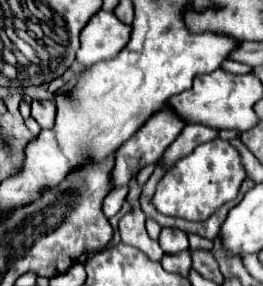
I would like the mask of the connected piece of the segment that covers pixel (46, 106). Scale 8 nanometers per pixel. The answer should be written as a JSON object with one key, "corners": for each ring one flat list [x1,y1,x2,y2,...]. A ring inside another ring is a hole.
{"corners":[[32,101,32,117,42,129,52,129,56,119,56,103,54,101]]}

